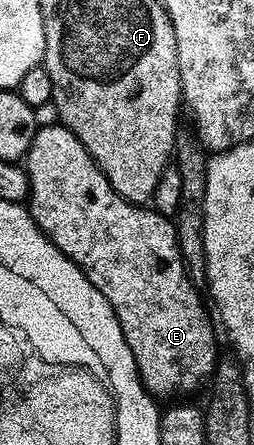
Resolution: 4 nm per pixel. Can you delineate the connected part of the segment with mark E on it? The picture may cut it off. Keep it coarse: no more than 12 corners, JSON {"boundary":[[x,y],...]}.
{"boundary":[[43,124],[28,208],[108,299],[150,394],[213,374],[174,221]]}

